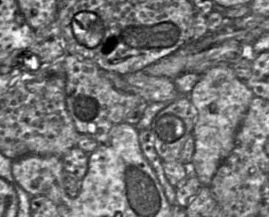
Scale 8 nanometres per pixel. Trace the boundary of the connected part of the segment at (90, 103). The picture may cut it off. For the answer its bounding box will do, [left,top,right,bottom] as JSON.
[61,53,148,144]

